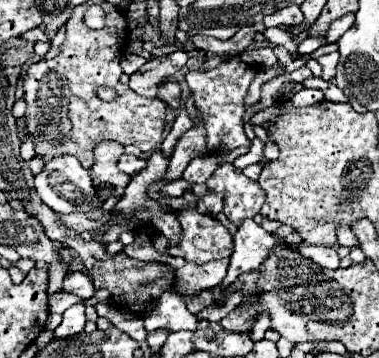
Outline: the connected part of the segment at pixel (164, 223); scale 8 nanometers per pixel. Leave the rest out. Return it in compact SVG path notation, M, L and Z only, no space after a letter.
M154 152L154 154L148 158L148 168L144 168L142 172L138 172L136 176L132 176L130 184L128 184L126 190L124 190L124 198L114 206L114 210L116 210L116 220L120 220L120 222L118 222L118 224L112 224L112 226L106 226L106 234L104 234L104 240L102 240L104 244L116 242L118 236L120 236L120 232L132 230L132 222L134 222L134 220L148 222L148 224L156 226L156 230L162 232L170 242L180 238L182 229L176 216L173 215L174 213L164 210L158 202L154 202L154 200L150 200L150 198L146 196L146 190L148 190L150 186L154 186L160 178L164 178L164 174L166 174L166 170L168 170L168 162L170 162L170 160L168 160L162 152Z

